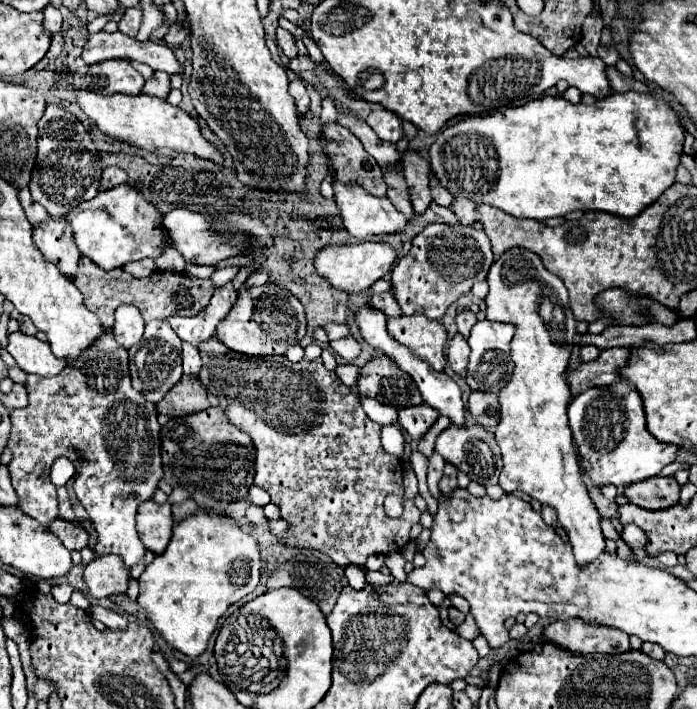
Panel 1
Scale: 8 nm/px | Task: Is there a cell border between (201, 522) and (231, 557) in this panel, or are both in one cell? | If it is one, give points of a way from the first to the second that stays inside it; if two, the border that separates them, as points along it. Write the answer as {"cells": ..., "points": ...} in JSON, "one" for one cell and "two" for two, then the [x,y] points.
{"cells":"one","points":[[231,552]]}

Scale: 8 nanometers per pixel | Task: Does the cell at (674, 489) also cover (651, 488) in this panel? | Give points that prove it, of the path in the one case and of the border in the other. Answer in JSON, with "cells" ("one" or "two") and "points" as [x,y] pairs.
{"cells":"one","points":[[672,491]]}

